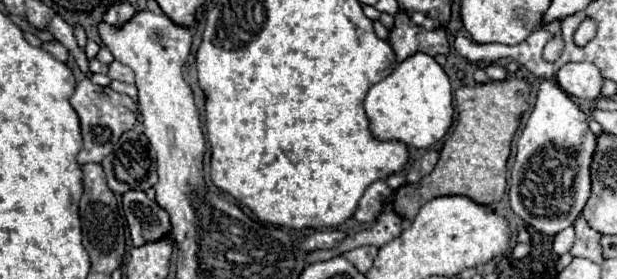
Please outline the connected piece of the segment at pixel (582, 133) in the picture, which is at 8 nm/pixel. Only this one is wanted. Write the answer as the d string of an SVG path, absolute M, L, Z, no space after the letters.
M553 81L541 83L535 109L517 141L517 155L511 169L509 203L511 211L535 231L555 237L581 215L591 193L591 155L595 133L587 125L587 115Z

